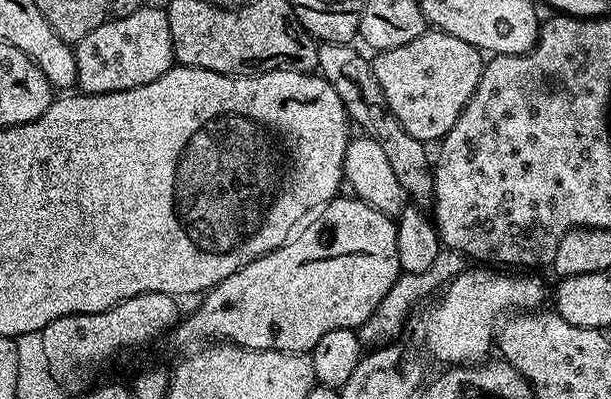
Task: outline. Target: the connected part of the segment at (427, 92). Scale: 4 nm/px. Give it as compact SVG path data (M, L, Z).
M428 28L421 36L417 36L417 40L409 40L409 44L401 48L380 50L374 57L370 59L371 71L379 85L378 93L383 94L396 118L394 121L402 126L405 133L424 144L438 143L451 131L453 124L457 124L465 104L469 104L481 80L485 65L484 55L476 46L438 28Z

